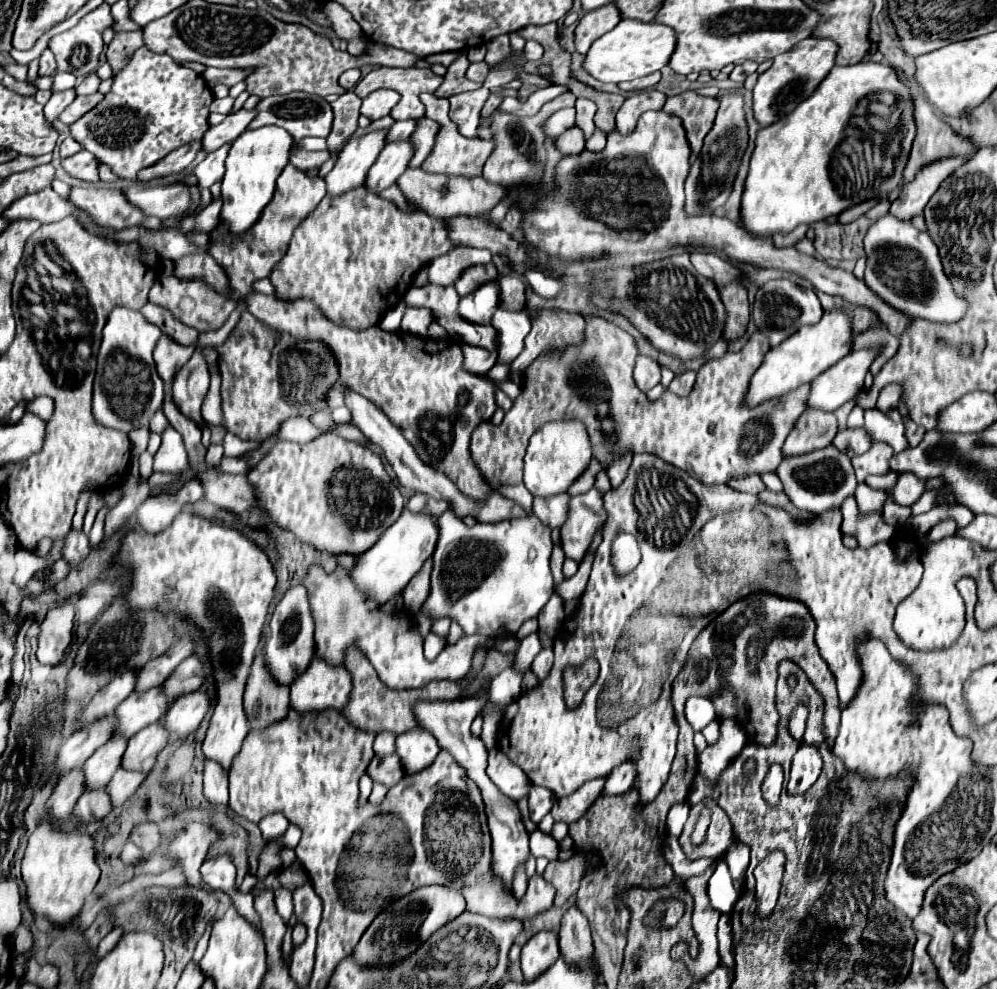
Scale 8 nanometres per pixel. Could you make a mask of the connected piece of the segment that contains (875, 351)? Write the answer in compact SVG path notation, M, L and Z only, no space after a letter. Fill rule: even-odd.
M882 347L858 349L838 361L834 367L824 371L812 381L812 393L808 407L836 411L846 401L852 401L864 385L864 377L870 371L870 365L880 355Z

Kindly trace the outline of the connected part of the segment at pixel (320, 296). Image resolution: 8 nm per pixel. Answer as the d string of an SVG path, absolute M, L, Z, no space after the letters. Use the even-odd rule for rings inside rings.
M364 187L352 189L350 193L352 195L342 193L340 197L324 195L310 217L294 231L290 247L280 261L284 263L284 271L274 269L270 279L276 285L276 295L280 299L312 299L334 323L362 331L376 325L390 307L402 301L418 269L426 267L434 257L450 253L454 243L448 237L446 221L428 217L426 213L400 211L392 201L366 193Z

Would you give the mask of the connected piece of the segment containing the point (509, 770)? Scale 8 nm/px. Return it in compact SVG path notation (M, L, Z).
M500 749L490 751L486 773L492 783L514 801L526 797L530 791L530 779L526 777L526 773L518 765L512 765L506 755L500 755Z

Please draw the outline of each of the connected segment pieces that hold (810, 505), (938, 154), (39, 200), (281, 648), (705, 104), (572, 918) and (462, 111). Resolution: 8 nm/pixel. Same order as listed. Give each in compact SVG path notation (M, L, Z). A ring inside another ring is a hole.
M832 445L812 453L784 457L774 473L782 481L784 493L790 499L790 503L796 509L810 511L810 513L824 513L824 511L830 511L832 507L840 507L842 501L854 495L854 489L856 489L856 477L854 477L850 459Z
M906 81L908 87L912 87L912 95L914 95L914 117L916 117L916 125L918 125L918 135L914 139L914 145L912 145L912 153L910 153L910 159L908 159L908 165L904 169L904 181L902 183L908 183L916 177L918 169L926 167L928 163L934 163L934 161L940 161L940 159L946 159L946 157L956 157L956 155L968 155L972 151L972 145L968 139L962 139L960 135L956 135L944 121L940 121L934 113L934 107L930 103L926 103L922 99L922 95L918 93L918 89Z
M38 191L14 201L6 211L4 217L10 221L16 219L36 219L42 225L60 221L68 215L77 212L77 207L70 205L64 197L58 197L54 191Z
M302 585L288 589L282 601L276 605L270 619L270 635L266 639L264 655L274 681L286 687L290 687L308 669L314 655L314 621L308 607L308 595Z
M686 91L682 95L668 97L664 111L682 119L682 127L686 131L686 139L690 143L692 153L700 153L702 141L712 129L718 111L718 99L702 97L696 91Z
M572 905L564 913L558 937L560 937L560 953L570 963L576 961L580 965L582 961L584 965L584 961L590 959L590 953L594 953L588 919L576 909L576 905Z
M486 87L476 89L476 91L466 91L450 97L450 121L458 125L458 131L464 137L482 139L492 139L490 129L478 129L478 119L480 111L488 99L490 91Z

